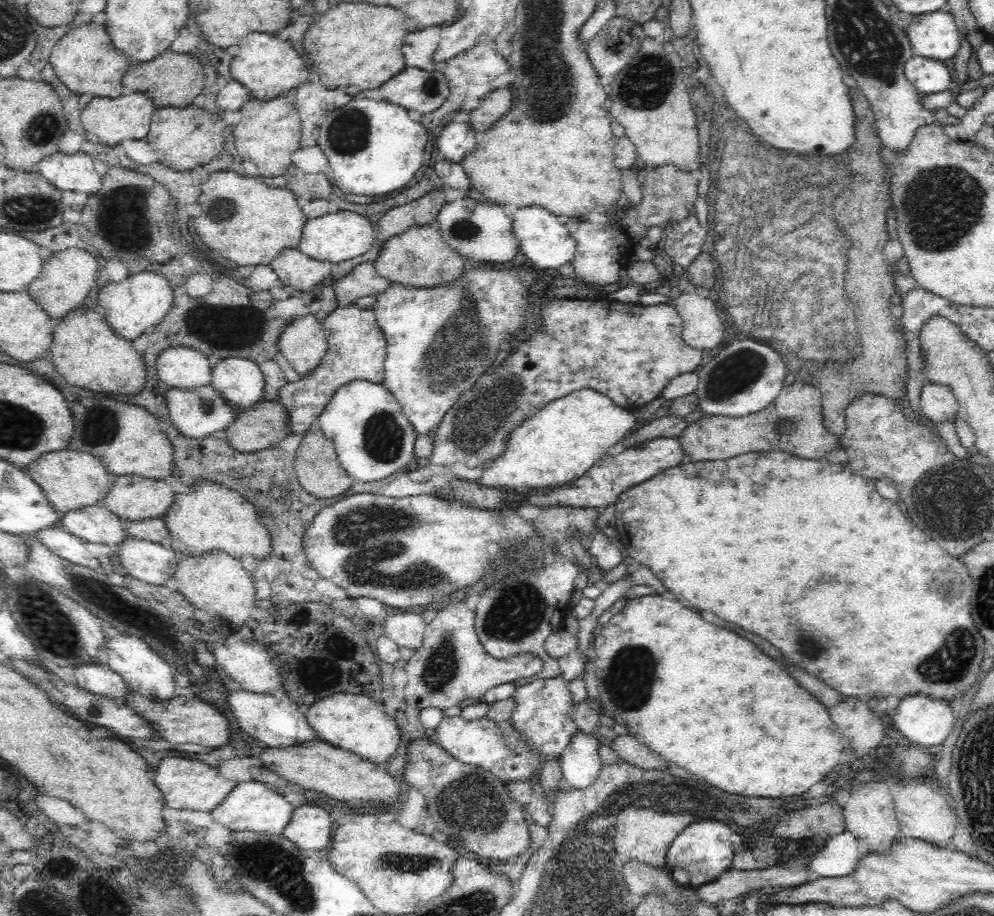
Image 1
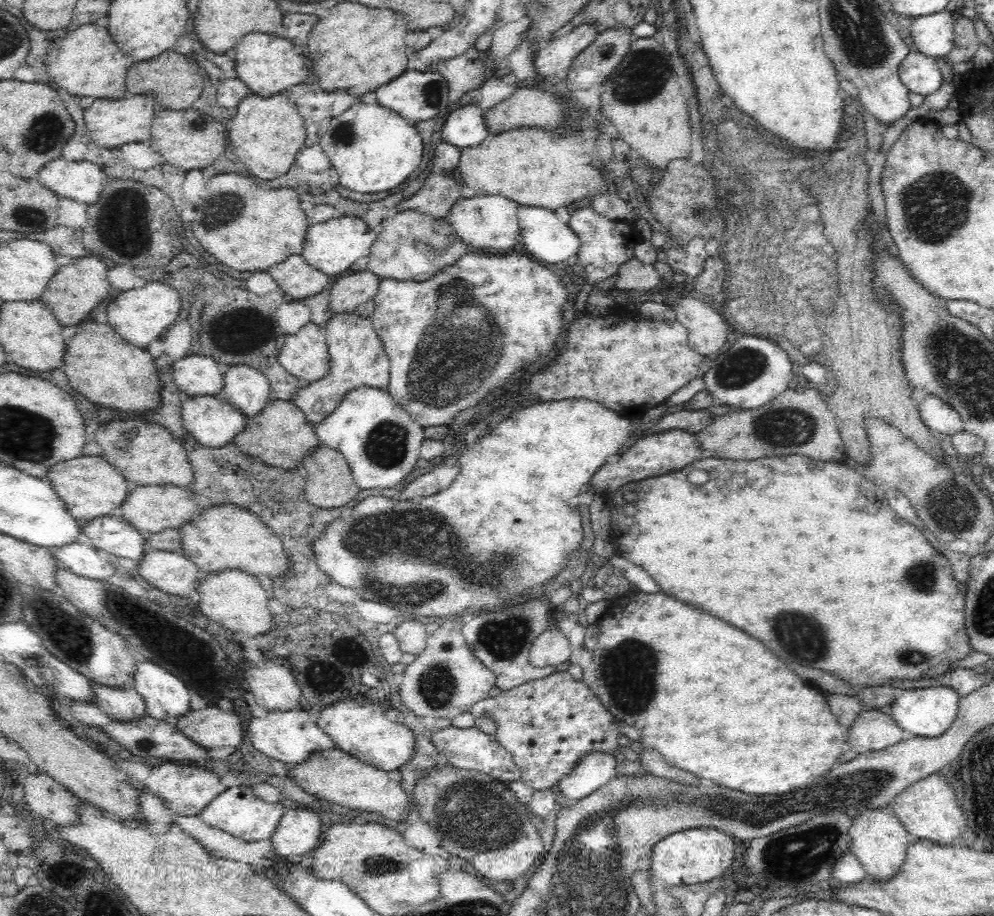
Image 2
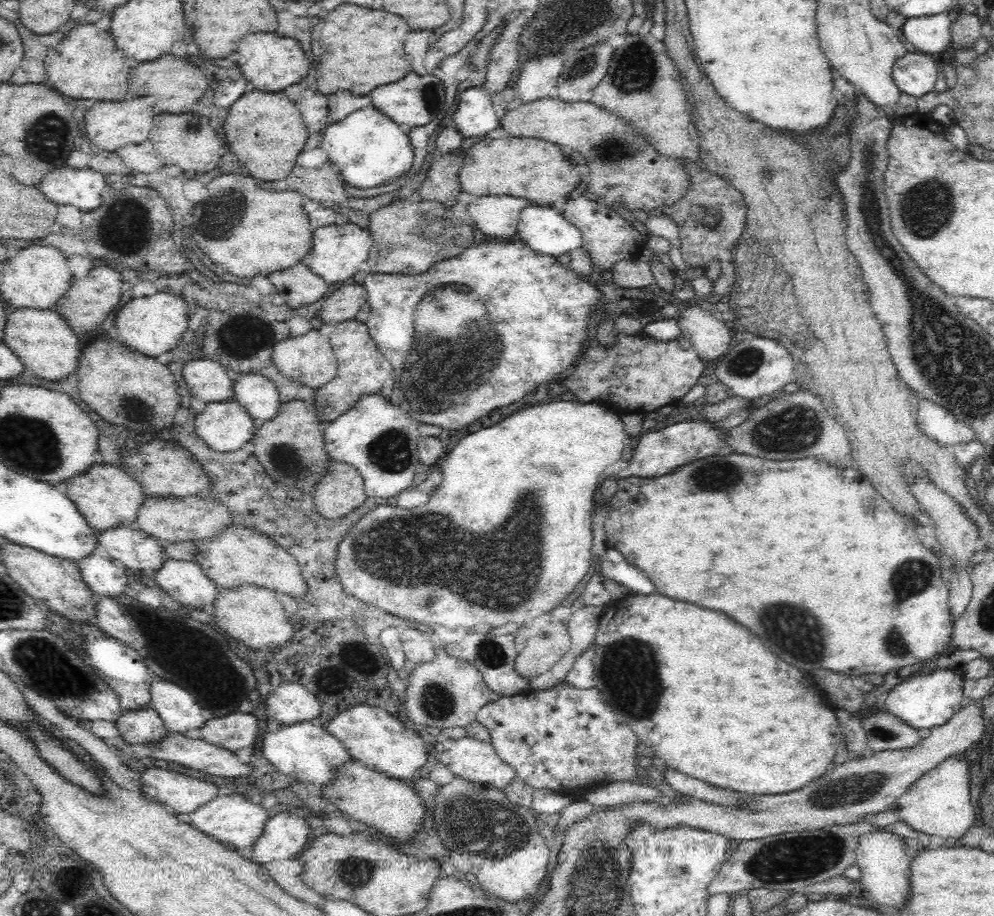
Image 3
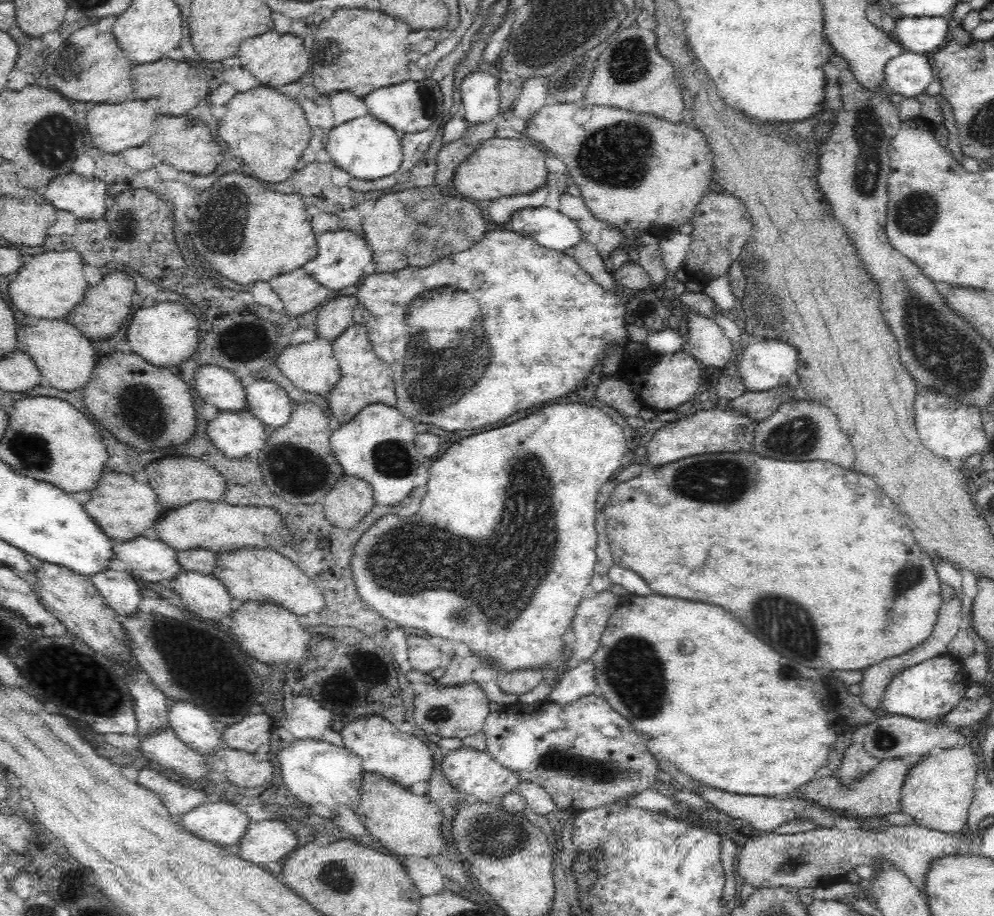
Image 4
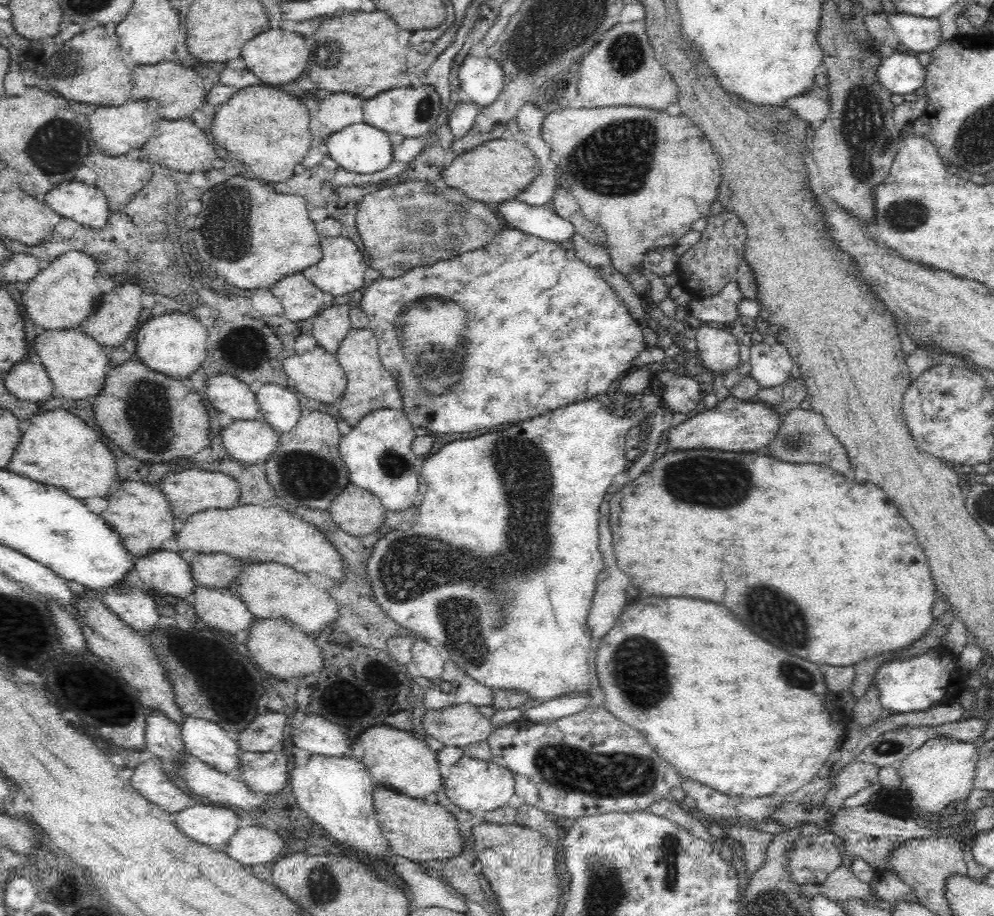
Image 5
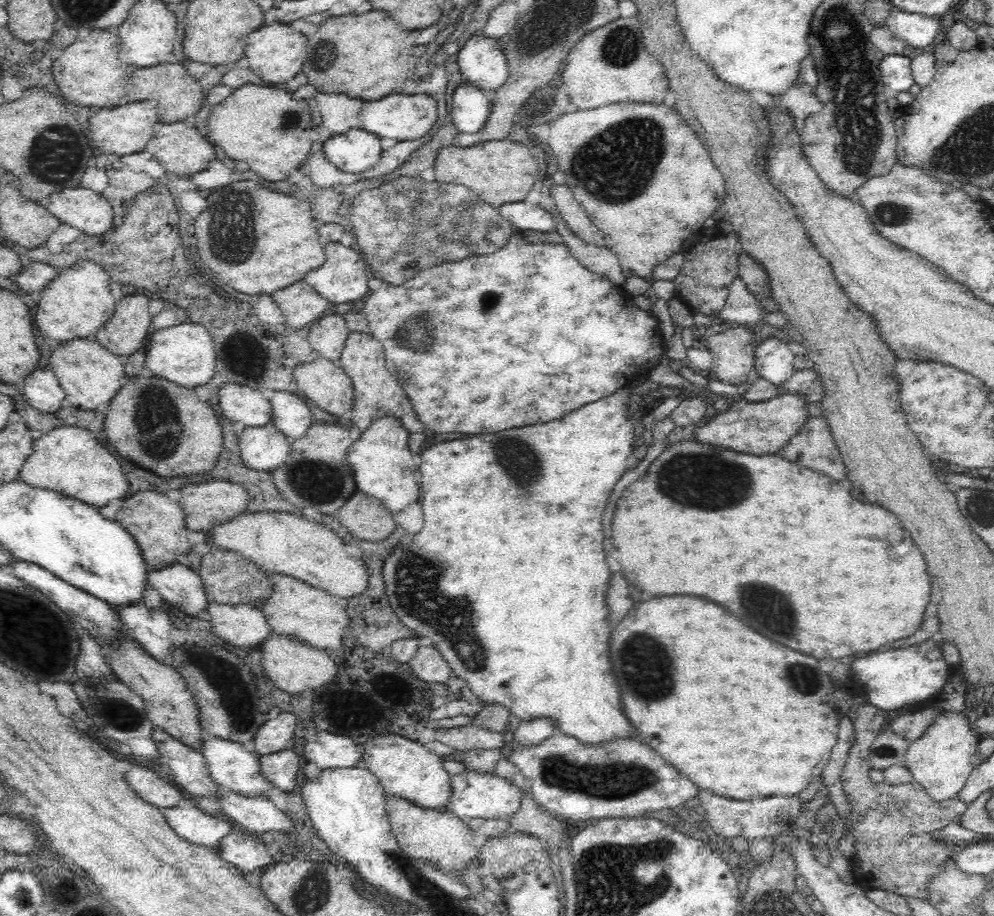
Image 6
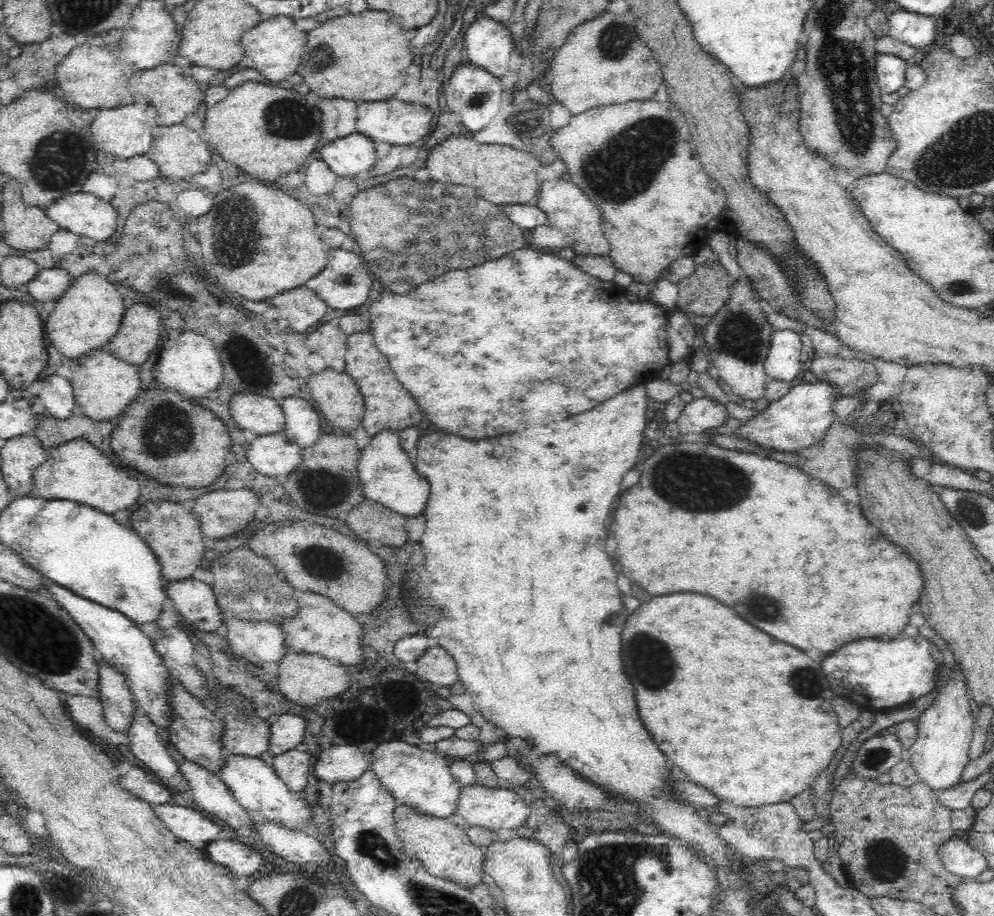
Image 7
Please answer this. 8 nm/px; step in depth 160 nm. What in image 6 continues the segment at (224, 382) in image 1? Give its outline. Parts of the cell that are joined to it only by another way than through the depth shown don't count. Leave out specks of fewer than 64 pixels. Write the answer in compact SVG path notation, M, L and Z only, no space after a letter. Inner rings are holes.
M290 390L277 391L270 401L276 428L290 441L305 437L315 420L302 395Z

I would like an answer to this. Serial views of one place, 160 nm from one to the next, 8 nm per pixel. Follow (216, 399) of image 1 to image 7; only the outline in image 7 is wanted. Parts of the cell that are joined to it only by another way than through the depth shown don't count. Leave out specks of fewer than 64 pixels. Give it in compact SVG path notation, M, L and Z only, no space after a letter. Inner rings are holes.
M282 430L274 434L259 436L248 444L247 459L258 473L274 478L274 476L290 476L292 472L296 472L304 460L304 455L302 448L292 442Z

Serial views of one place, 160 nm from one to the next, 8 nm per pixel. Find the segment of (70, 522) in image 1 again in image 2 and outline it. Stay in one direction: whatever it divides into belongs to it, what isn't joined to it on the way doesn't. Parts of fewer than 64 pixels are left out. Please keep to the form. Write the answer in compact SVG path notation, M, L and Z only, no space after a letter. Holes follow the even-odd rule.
M119 513L101 516L81 524L81 532L92 539L97 551L104 550L119 558L140 560L149 549L145 535Z

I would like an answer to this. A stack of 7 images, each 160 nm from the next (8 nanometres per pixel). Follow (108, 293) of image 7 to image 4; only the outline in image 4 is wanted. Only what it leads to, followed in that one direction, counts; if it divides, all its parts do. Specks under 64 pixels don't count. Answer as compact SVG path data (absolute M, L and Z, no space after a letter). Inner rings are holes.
M72 249L48 251L33 256L30 262L24 262L19 273L11 279L8 294L12 304L26 316L36 316L40 320L66 319L91 287L82 272L84 264L82 255Z

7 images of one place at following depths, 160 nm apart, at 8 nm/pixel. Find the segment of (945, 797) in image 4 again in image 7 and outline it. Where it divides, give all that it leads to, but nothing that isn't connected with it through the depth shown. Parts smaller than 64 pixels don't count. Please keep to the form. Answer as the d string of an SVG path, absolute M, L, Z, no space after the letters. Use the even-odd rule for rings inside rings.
M956 660L951 665L942 664L934 672L935 697L913 720L916 725L917 738L912 748L905 754L920 781L930 788L941 791L954 786L962 770L969 764L969 747L974 736L974 720L970 713L967 681L958 677L962 673Z

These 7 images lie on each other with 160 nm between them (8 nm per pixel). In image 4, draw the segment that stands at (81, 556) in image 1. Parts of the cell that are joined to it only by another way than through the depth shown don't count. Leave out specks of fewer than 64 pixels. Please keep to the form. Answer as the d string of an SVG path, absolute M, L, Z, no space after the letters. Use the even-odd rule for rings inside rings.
M106 569L93 574L89 579L116 615L124 618L140 612L138 606L143 597L132 575Z

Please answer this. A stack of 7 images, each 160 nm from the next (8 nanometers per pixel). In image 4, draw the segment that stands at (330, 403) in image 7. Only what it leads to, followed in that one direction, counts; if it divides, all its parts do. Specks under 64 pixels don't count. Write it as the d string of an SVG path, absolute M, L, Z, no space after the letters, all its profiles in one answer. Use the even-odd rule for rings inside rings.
M320 337L311 343L288 344L276 364L296 388L316 395L326 396L341 377L333 345Z

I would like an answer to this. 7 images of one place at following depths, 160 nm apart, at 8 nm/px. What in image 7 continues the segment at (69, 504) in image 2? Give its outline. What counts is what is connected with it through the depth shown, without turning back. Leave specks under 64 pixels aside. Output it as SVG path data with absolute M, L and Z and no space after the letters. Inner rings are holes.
M155 502L147 505L148 516L139 516L140 520L132 522L134 530L146 542L157 556L162 567L162 576L166 582L178 582L192 579L194 571L201 568L206 547L204 534L198 519L186 505L170 502Z

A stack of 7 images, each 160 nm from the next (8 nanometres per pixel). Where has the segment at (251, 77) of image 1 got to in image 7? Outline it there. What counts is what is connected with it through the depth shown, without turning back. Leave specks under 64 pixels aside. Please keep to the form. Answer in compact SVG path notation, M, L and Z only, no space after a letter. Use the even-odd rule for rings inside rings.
M274 16L265 22L260 22L250 32L246 32L242 38L242 46L246 50L246 56L254 63L253 69L260 72L266 78L266 82L274 84L297 73L306 50L306 32L298 32L295 22L289 17Z

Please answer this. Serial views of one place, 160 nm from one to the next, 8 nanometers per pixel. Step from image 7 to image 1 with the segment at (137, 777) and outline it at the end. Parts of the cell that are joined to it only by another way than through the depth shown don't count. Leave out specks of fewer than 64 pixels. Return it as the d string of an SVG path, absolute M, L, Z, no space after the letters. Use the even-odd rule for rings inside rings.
M165 757L154 766L152 781L162 793L164 806L174 810L210 812L236 786L236 782L224 778L217 768L198 762L196 758Z

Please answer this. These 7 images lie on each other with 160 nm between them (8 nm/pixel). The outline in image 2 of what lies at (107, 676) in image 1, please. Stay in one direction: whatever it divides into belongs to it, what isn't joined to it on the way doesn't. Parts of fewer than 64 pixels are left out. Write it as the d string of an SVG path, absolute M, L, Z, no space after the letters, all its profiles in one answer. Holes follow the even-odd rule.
M93 683L95 702L112 721L129 723L148 717L143 696L135 689L112 689Z

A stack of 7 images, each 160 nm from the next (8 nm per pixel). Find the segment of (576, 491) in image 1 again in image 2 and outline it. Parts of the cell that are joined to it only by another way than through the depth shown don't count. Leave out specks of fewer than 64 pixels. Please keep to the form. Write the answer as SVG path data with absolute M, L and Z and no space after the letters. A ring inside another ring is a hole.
M672 428L656 434L645 434L628 449L628 452L620 456L618 462L606 463L601 466L600 471L592 477L591 481L594 484L592 490L595 495L605 494L609 496L623 485L638 483L640 480L650 479L651 477L665 476L692 464L705 455L706 452L699 445L696 434L691 432Z

